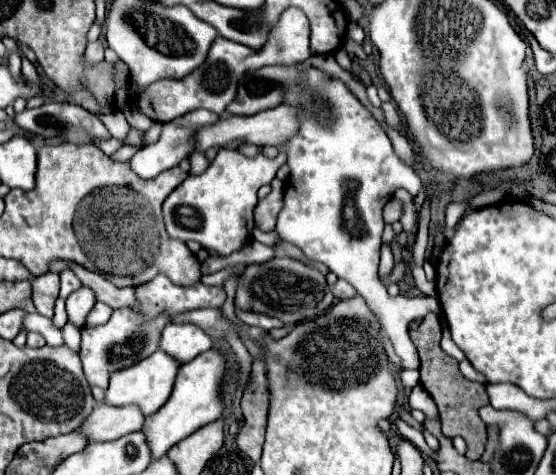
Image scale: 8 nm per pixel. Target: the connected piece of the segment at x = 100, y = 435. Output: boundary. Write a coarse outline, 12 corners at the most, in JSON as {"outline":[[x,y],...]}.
{"outline":[[100,404],[80,426],[90,440],[118,440],[144,426],[138,406]]}

